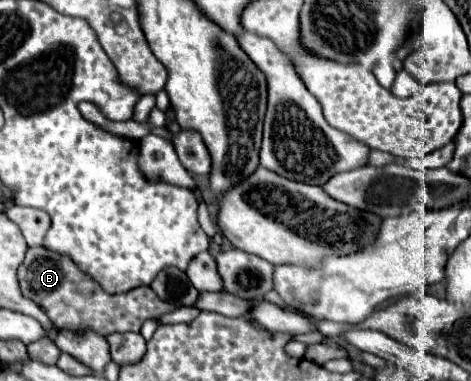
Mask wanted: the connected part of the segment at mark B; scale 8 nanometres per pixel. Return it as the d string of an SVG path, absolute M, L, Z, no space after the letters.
M44 246L28 248L26 258L18 268L18 280L22 294L34 300L58 330L72 330L76 334L84 334L86 330L100 336L108 336L112 332L138 332L142 322L174 310L168 302L160 302L150 286L138 286L114 296L106 294L96 282L92 282L92 278L80 272L68 256L60 256Z

